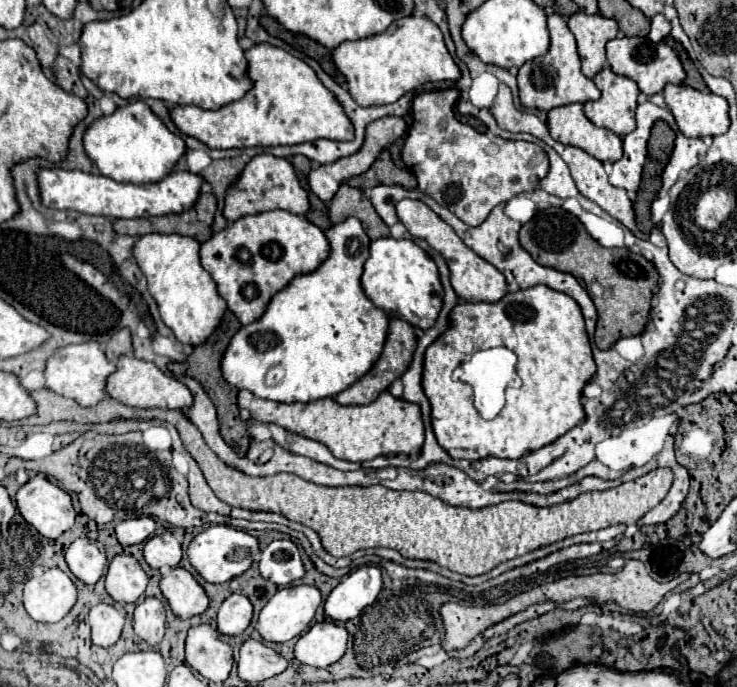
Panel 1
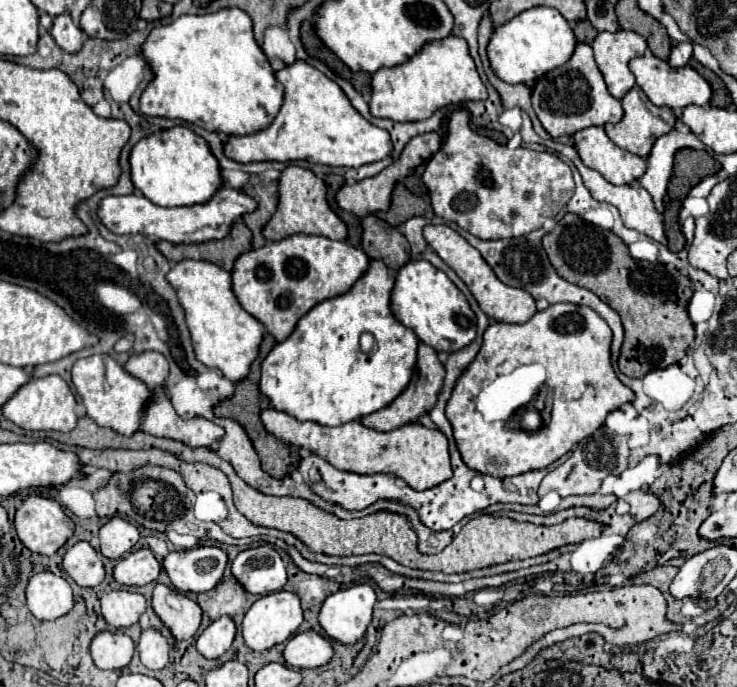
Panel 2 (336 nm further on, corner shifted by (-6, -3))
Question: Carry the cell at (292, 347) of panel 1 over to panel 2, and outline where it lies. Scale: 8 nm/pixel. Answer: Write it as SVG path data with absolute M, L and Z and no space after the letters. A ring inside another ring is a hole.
M371 261L365 275L353 285L349 293L315 305L305 317L299 319L289 339L273 347L273 351L261 363L259 387L261 393L271 399L271 405L277 411L285 411L287 415L299 421L313 421L319 425L337 427L349 421L361 421L361 417L387 407L395 397L399 397L407 389L415 373L419 339L391 313L389 301L393 285L395 277L389 275L387 265L383 265L383 261ZM361 333L371 333L375 337L375 351L371 355L365 355L359 349Z

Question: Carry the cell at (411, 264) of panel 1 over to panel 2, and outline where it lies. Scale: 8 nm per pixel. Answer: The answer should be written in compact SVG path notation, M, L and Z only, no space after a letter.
M425 259L409 261L399 269L391 295L391 309L405 327L413 329L415 335L425 345L431 345L437 353L455 353L463 349L463 345L469 345L477 335L477 319L465 295L443 271Z

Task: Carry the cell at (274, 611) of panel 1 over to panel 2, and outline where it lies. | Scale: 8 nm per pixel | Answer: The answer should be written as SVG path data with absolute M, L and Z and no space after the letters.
M275 591L257 599L243 617L243 639L253 651L265 651L277 643L287 641L303 621L303 609L299 597L289 591Z

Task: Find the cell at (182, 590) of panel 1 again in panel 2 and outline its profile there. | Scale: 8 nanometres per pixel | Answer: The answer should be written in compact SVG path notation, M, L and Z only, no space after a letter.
M157 583L151 607L177 641L191 639L201 625L201 607L171 587Z

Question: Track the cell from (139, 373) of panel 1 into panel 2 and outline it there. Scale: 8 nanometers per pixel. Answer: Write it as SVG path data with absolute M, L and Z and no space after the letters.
M155 389L141 419L141 431L153 437L171 437L191 447L215 447L223 429L209 419L181 419L161 389Z

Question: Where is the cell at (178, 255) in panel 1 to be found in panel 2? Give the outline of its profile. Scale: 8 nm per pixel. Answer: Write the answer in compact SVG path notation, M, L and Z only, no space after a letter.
M187 259L173 265L167 281L177 291L179 303L185 309L197 359L211 369L219 369L231 383L243 381L251 369L251 363L259 355L265 327L239 305L231 289L231 273L209 261Z

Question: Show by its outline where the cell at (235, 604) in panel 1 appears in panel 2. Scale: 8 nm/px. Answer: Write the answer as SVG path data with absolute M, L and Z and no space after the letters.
M223 615L217 621L213 621L199 637L197 637L197 651L207 659L221 657L233 643L237 629L231 617Z

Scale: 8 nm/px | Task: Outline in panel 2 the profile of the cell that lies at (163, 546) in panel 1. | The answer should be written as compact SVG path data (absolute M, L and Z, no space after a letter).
M143 547L119 559L119 563L113 569L113 579L121 585L141 587L155 581L159 573L161 573L161 565L153 557L153 553L147 547Z

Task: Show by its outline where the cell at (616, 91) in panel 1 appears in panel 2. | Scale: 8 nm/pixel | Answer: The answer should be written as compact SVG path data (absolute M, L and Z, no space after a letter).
M633 87L633 89L623 97L621 103L623 103L623 109L625 109L625 117L623 117L619 123L615 123L615 125L607 123L607 125L605 125L605 131L607 131L609 139L611 139L617 147L621 147L621 149L625 149L625 151L629 151L629 153L635 153L635 155L639 155L639 157L645 159L647 153L651 153L651 145L655 145L655 141L657 141L663 133L669 133L669 131L675 127L677 117L675 117L675 113L673 113L669 107L657 107L657 105L653 105L639 87Z

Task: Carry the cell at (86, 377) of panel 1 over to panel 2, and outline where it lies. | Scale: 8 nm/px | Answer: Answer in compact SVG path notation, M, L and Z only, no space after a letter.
M91 355L75 361L73 365L73 385L83 397L87 415L101 427L113 429L119 435L131 437L141 427L141 413L151 399L151 389L143 385L137 377L131 377L119 363L109 355Z

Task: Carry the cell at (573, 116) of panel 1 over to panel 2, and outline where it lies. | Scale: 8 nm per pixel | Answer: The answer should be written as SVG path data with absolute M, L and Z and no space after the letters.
M587 127L577 131L573 139L581 161L613 185L629 185L647 171L647 163L639 155L617 147L603 127Z

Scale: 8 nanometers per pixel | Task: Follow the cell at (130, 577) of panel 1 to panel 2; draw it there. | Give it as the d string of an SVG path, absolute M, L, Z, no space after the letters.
M119 589L101 597L101 615L115 629L135 625L145 609L147 609L145 597L135 591Z

